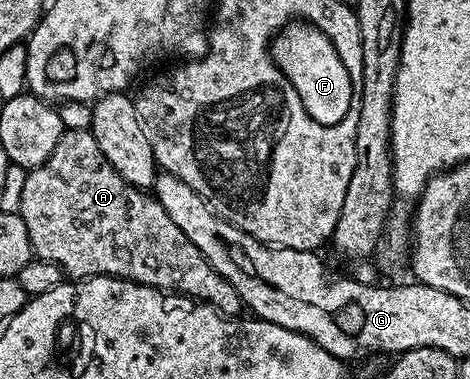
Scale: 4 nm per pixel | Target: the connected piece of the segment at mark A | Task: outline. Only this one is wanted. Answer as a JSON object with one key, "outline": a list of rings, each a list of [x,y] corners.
{"outline":[[[92,129],[66,130],[45,163],[26,173],[19,213],[27,224],[34,255],[61,267],[70,279],[125,278],[196,298],[226,316],[242,313],[239,292],[211,268],[203,252],[183,236],[152,193],[127,184],[107,164]]]}

